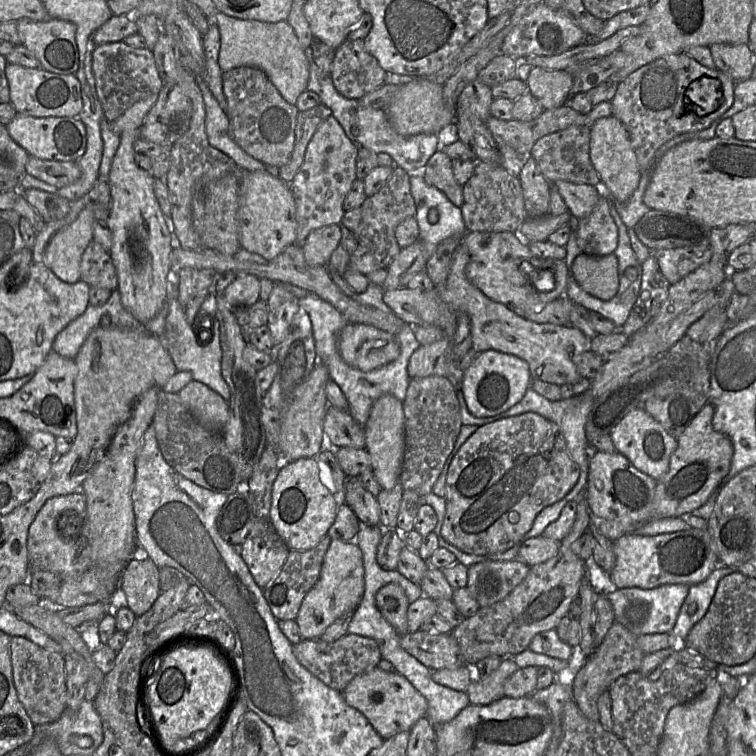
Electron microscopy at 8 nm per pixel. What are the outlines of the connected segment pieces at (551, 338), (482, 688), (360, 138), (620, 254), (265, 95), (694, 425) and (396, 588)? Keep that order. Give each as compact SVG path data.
M464 240L454 252L447 281L431 291L402 288L383 292L383 302L405 323L413 326L435 325L448 335L456 332L457 315L467 314L471 322L472 348L477 352L496 350L525 360L534 380L556 385L575 384L582 377L577 371L577 358L589 350L589 339L581 330L568 325L537 323L521 317L504 304L488 298L470 282L466 266L470 255Z
M504 657L499 667L481 680L473 680L467 690L472 705L489 705L504 697L504 683L519 667L513 657Z
M311 47L305 49L310 66L310 76L307 85L309 91L313 91L321 98L322 104L329 107L332 116L341 124L348 138L362 148L371 150L377 155L386 153L394 161L394 167L404 169L410 176L417 175L425 168L428 160L441 150L442 143L435 134L418 134L405 137L398 134L391 126L386 112L383 109L364 108L359 101L348 99L341 95L335 88L330 75L323 74L316 65Z
M610 202L610 213L618 229L618 245L613 252L618 260L619 276L625 276L625 271L628 267L635 267L637 269L637 277L634 281L630 281L631 289L635 289L635 294L639 295L642 282L642 263L640 263L631 247L628 228L625 226L620 215L618 214L614 204Z
M240 66L222 73L223 93L227 102L232 138L248 155L277 168L285 165L295 143L295 127L299 110L289 104L261 69Z
M707 403L677 438L677 448L670 457L669 469L655 487L654 518L681 517L705 504L729 473L733 458L732 441L712 425L714 407Z
M388 583L382 586L376 593L375 603L400 636L408 633L407 610L410 602L400 585Z

